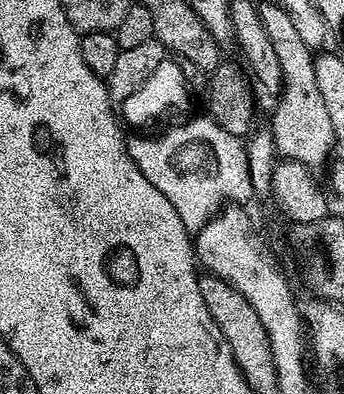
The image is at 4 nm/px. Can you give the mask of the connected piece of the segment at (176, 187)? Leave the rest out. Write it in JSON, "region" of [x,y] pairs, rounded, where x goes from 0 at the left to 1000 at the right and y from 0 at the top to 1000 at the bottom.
{"region":[[[552,305],[494,325],[462,355],[369,353],[366,381],[407,421],[419,452],[512,523],[523,563],[558,594],[570,594],[602,563],[634,546],[672,513],[715,513],[738,475],[721,442],[715,365],[628,307]]]}

